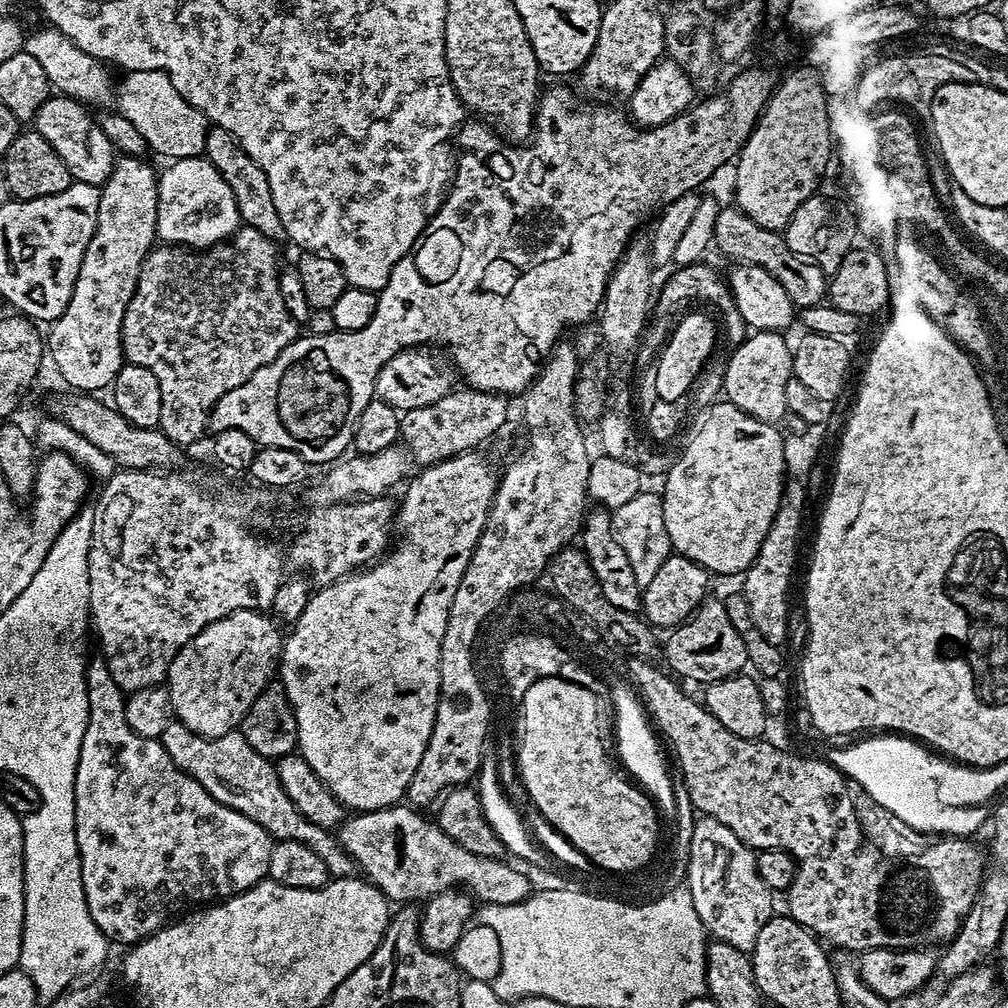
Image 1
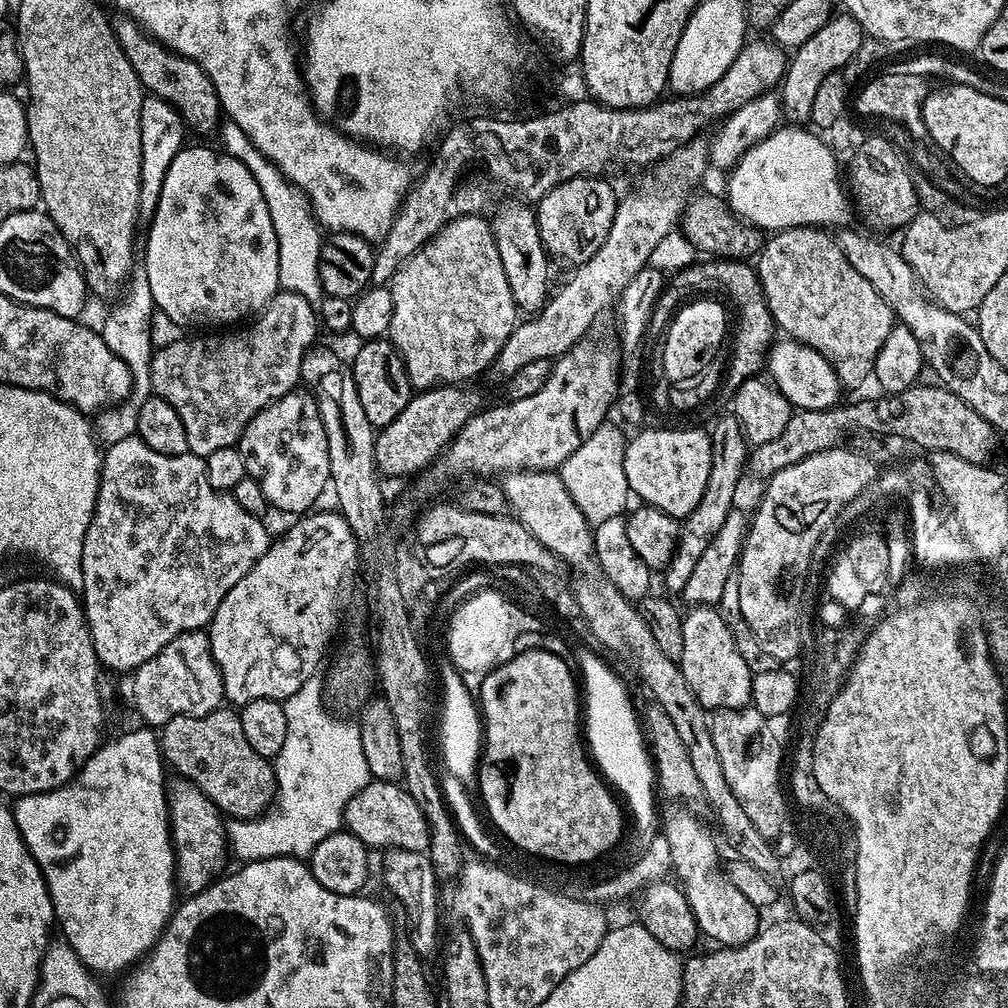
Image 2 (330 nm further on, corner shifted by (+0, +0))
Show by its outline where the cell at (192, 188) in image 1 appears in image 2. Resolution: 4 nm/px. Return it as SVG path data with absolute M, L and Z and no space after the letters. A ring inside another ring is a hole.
M185 146L170 162L170 170L166 170L166 182L162 182L162 194L158 198L158 206L152 215L148 228L148 245L144 248L142 267L146 270L146 278L150 278L150 294L153 305L168 320L181 324L188 330L196 330L199 324L212 324L208 326L236 326L249 318L263 312L273 296L280 288L278 278L278 238L274 234L274 222L270 222L270 210L266 210L266 198L262 198L262 190L258 190L258 182L254 182L254 174L238 162L238 158L228 155L223 150L212 148L191 148Z

